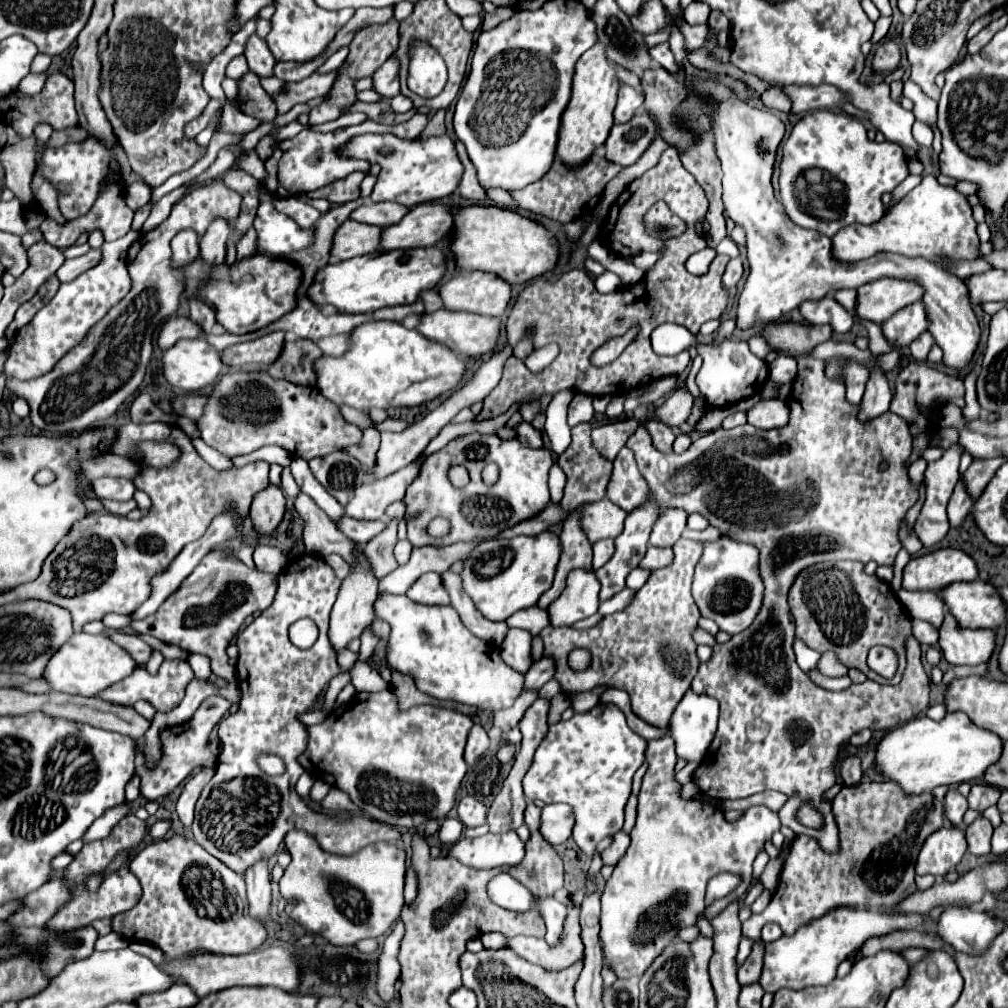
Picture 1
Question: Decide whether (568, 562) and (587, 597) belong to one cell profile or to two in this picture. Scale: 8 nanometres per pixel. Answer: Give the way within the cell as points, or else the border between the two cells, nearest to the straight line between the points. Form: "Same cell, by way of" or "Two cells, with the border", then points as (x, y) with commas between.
Two cells, with the border (546, 609), (565, 590), (567, 577), (571, 574), (571, 571), (578, 568), (588, 572), (594, 570)

